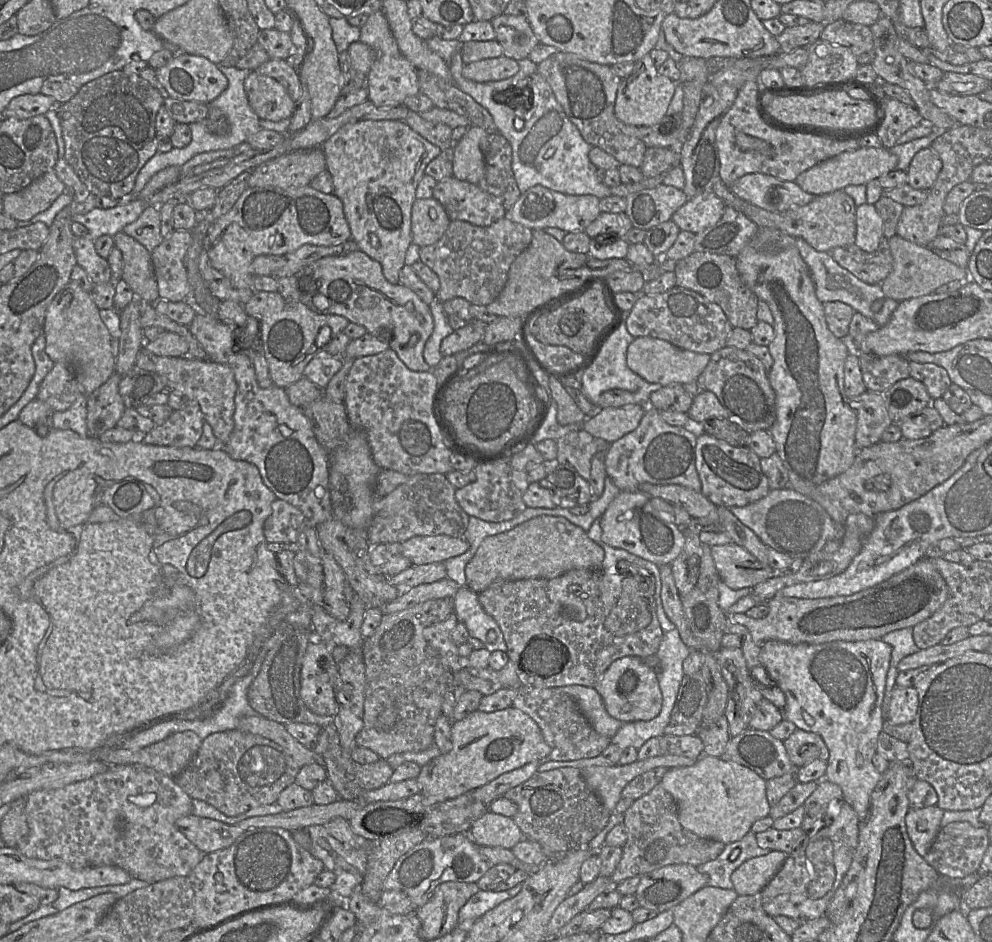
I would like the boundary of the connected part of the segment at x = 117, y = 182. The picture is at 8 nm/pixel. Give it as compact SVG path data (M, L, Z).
M116 70L94 79L78 89L78 92L67 102L57 106L57 113L60 119L62 137L64 140L64 159L73 169L75 174L85 184L90 193L97 197L109 197L116 200L127 199L136 182L136 178L143 166L158 152L156 138L156 116L159 109L164 105L165 97L148 81L137 74L127 74L123 70Z

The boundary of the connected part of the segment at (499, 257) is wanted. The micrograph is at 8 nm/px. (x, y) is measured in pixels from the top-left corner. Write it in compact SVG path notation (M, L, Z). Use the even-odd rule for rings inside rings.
M506 216L489 226L451 220L436 243L421 247L420 260L439 277L440 288L435 293L436 299L445 302L461 297L471 304L486 306L500 294L511 264L530 245L531 240L530 228Z

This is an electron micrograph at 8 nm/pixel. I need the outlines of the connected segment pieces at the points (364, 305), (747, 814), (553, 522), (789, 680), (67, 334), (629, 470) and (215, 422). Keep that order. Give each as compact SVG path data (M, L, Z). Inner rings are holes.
M358 249L345 255L323 257L297 276L308 277L316 285L317 293L311 304L313 311L341 315L351 323L364 326L368 333L378 338L388 336L389 347L410 370L433 369L423 358L424 346L434 328L429 305L408 287L387 281L378 261ZM382 330L387 332L380 334Z
M703 755L692 766L669 768L661 781L678 806L680 824L692 833L725 845L741 840L752 825L770 814L771 807L766 797L766 780L753 770L719 757Z
M540 515L508 531L486 537L465 566L466 585L472 591L480 593L496 582L530 578L551 579L573 569L600 568L604 556L603 548L593 541L581 527L562 516Z
M880 639L853 642L832 641L823 644L789 644L781 641L769 640L761 646L760 664L764 669L762 676L770 676L775 681L774 686L779 687L786 697L786 705L781 709L784 718L794 723L798 729L817 733L822 737L829 750L825 779L841 787L844 801L854 809L860 821L864 820L867 816L871 794L882 777L882 774L874 767L872 758L876 753L877 740L882 732L883 723L886 720L882 712L882 703L885 695L886 677L890 666L891 652L892 647Z
M70 281L48 306L43 326L47 355L54 363L72 362L75 365L77 380L86 396L89 396L115 373L116 359L112 354L112 336L103 323L99 311L91 294Z
M654 406L645 407L645 413L632 432L610 443L605 457L607 477L620 491L638 491L643 483L656 485L678 484L701 492L701 481L695 466L697 437L681 426L666 423Z
M143 347L137 354L136 367L155 372L166 378L168 390L165 391L181 392L190 400L196 401L205 420L212 427L218 444L224 446L227 443L235 426L235 395L237 392L235 375L229 366L191 356L157 356Z

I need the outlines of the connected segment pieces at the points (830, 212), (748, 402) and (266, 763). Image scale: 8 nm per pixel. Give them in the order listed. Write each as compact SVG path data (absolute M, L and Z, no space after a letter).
M721 179L714 183L712 191L723 200L726 206L731 206L743 213L760 228L779 229L790 236L802 238L818 251L830 252L833 248L847 247L855 243L857 206L853 198L843 190L815 196L804 206L792 207L782 212L770 212L739 198Z
M723 347L710 356L710 361L697 378L705 389L713 392L728 413L728 419L749 433L769 430L776 420L776 396L769 373L762 361L745 349Z
M228 730L209 735L188 766L174 778L192 799L204 801L226 816L276 803L280 793L295 782L300 766L277 743L260 735Z

